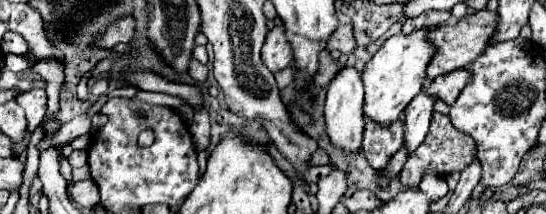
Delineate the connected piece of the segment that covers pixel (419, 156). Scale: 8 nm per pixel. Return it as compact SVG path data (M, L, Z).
M434 112L432 122L430 122L430 130L424 138L424 142L410 154L406 166L400 172L400 182L406 188L416 188L426 172L436 172L438 176L448 176L448 172L460 172L466 168L466 164L472 160L474 156L474 140L470 134L454 128L454 124L450 122L448 114L440 114Z

